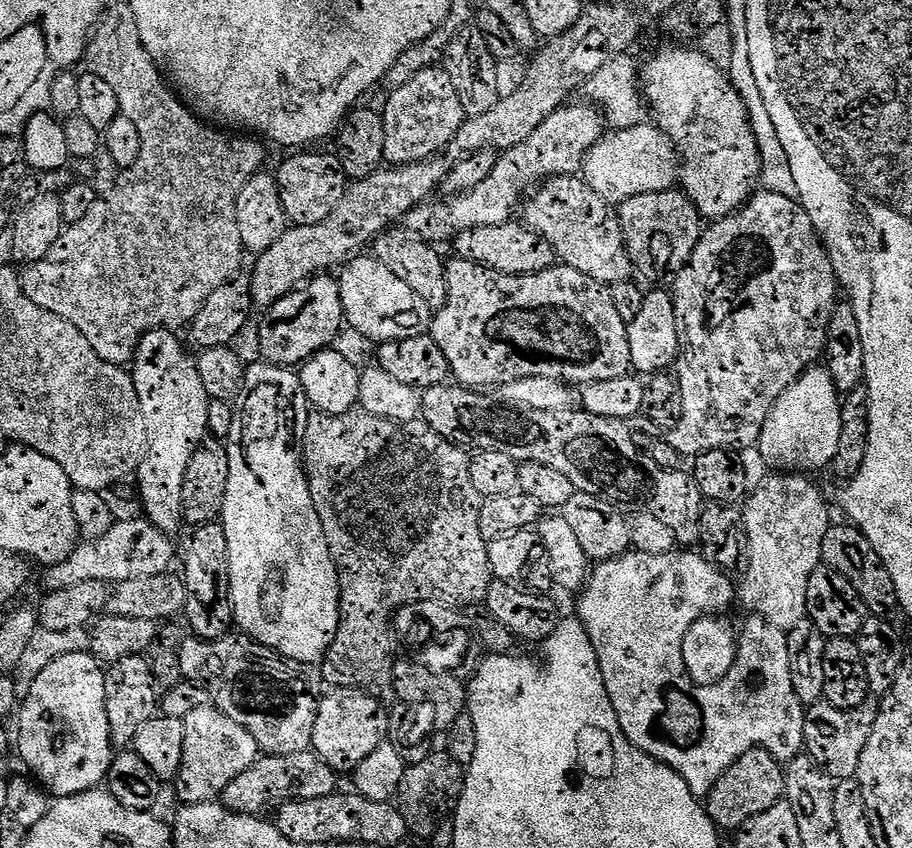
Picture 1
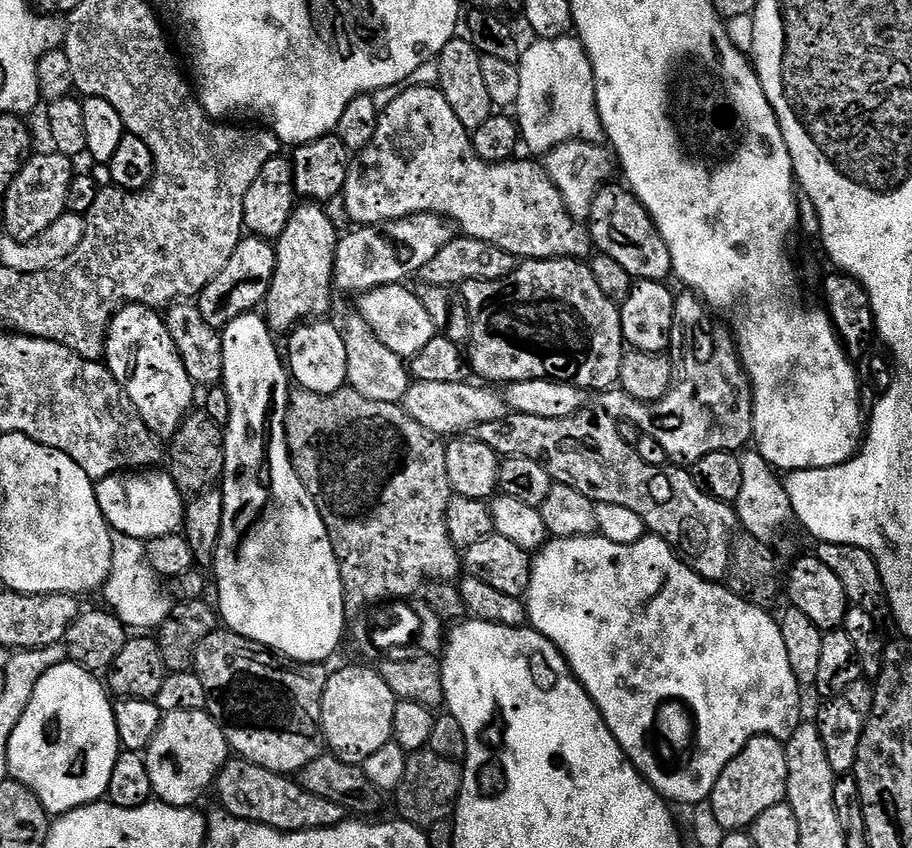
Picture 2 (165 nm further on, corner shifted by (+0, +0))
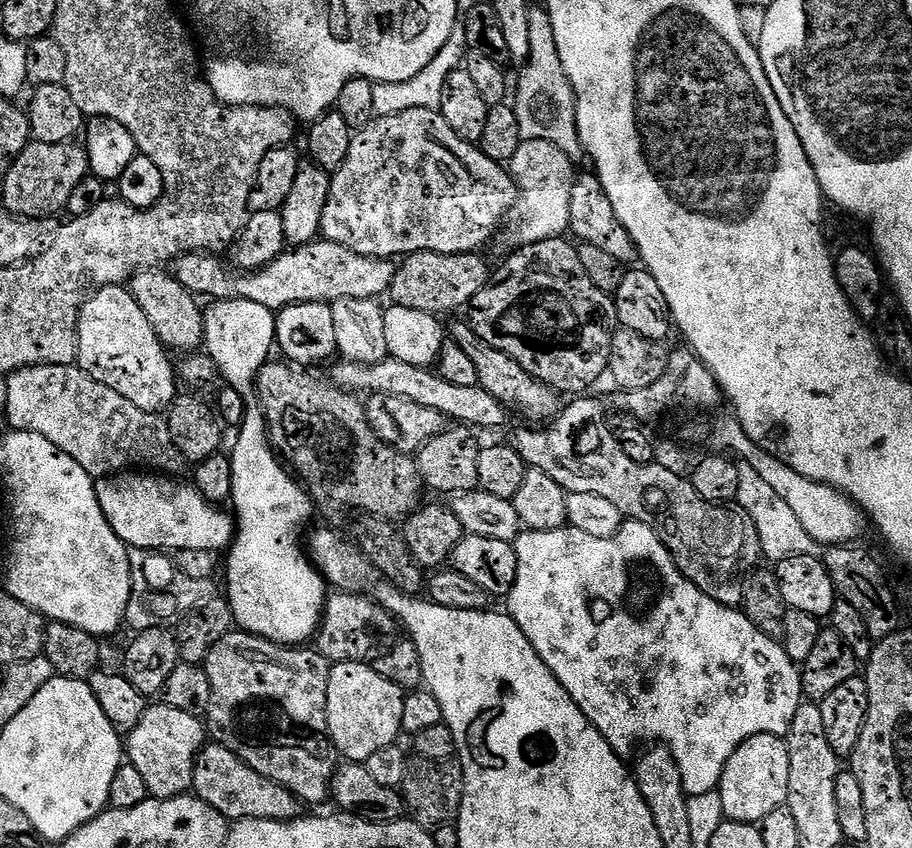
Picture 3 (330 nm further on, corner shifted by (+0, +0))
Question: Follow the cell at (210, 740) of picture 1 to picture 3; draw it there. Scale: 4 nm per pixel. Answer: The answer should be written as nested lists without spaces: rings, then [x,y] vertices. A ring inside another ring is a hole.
[[[156,702],[142,714],[142,722],[127,733],[126,756],[142,774],[149,793],[155,799],[165,800],[171,796],[185,795],[191,789],[196,758],[205,744],[206,724],[201,717]]]

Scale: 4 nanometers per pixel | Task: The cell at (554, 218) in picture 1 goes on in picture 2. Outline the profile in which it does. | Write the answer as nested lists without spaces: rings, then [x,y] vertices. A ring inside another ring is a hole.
[[[439,87],[407,88],[400,90],[405,90],[405,92],[397,91],[395,93],[397,96],[388,105],[383,105],[378,130],[374,130],[374,138],[358,153],[358,158],[353,159],[348,165],[348,177],[344,183],[342,201],[344,200],[344,208],[348,211],[349,218],[353,220],[351,222],[353,225],[380,226],[389,220],[402,220],[407,216],[418,216],[423,212],[429,212],[451,222],[463,235],[472,236],[475,240],[481,240],[482,242],[490,242],[494,246],[506,250],[511,256],[523,258],[524,260],[555,260],[557,258],[584,260],[588,258],[591,252],[594,252],[592,233],[588,231],[581,221],[579,224],[572,217],[575,215],[572,215],[570,210],[565,207],[564,199],[559,190],[554,186],[552,179],[548,177],[547,171],[541,165],[539,168],[538,165],[531,164],[528,160],[517,159],[515,161],[515,164],[517,163],[516,176],[504,176],[505,165],[490,164],[474,150],[469,129],[464,128],[462,122],[458,122],[458,114],[454,114],[454,109],[450,106],[450,102],[446,102],[446,98],[440,92]]]

